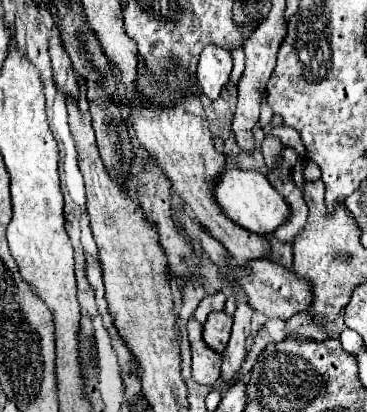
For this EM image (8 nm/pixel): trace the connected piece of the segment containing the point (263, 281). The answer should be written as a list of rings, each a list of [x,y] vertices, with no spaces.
[[[255,260],[255,262],[251,262],[251,268],[237,266],[235,272],[239,272],[239,284],[243,284],[243,292],[247,292],[249,304],[257,312],[263,312],[267,318],[289,320],[291,316],[295,316],[299,312],[307,312],[313,302],[309,280],[299,278],[293,270],[273,264],[271,260]]]

